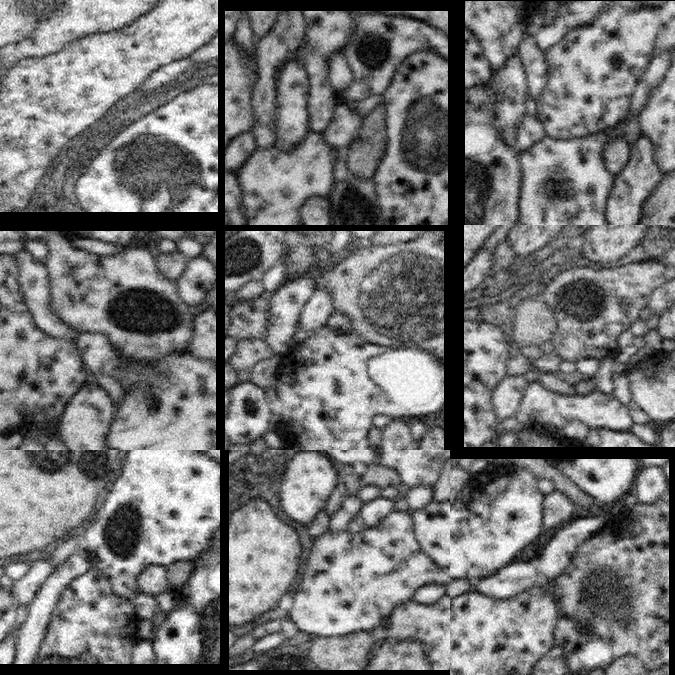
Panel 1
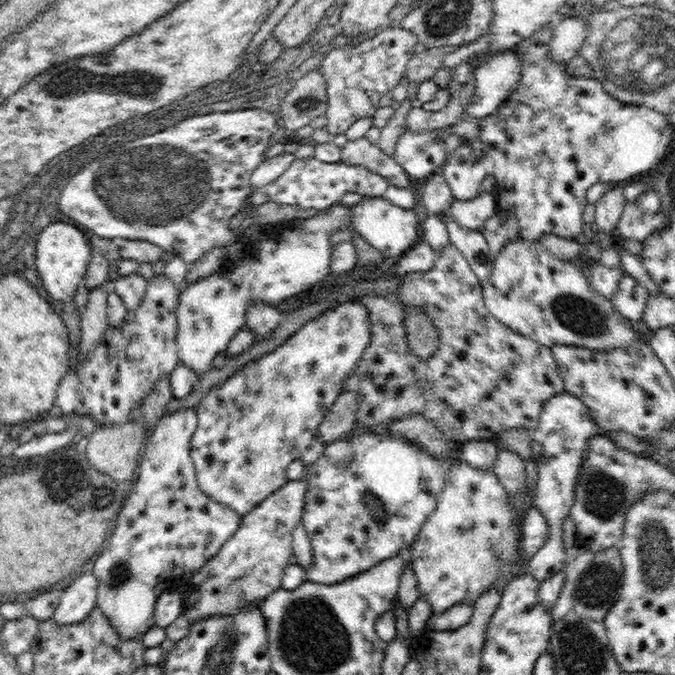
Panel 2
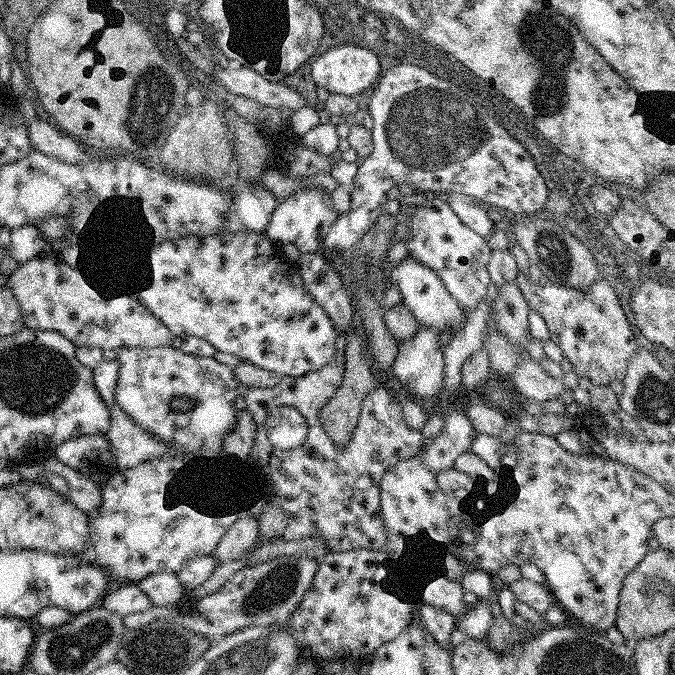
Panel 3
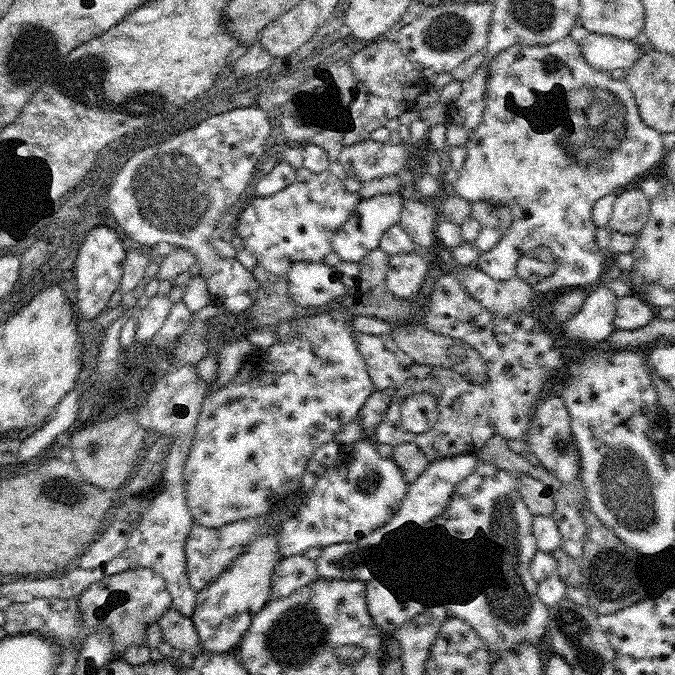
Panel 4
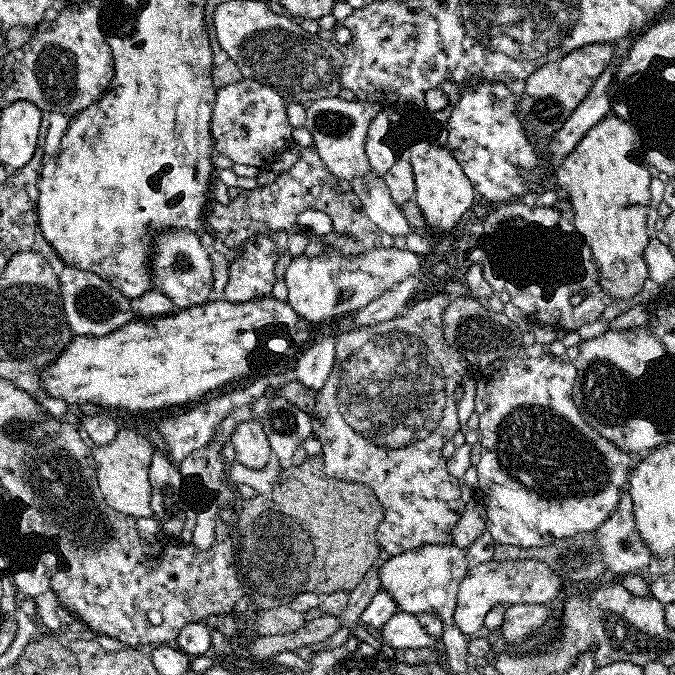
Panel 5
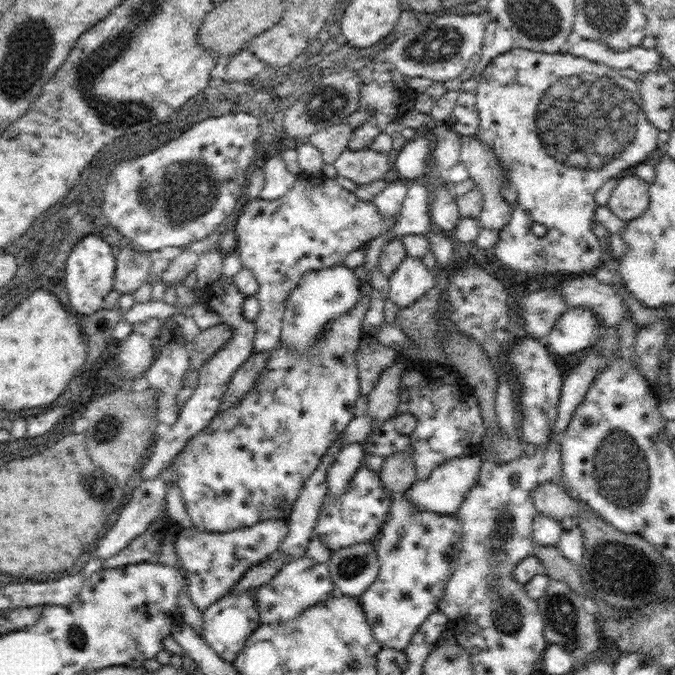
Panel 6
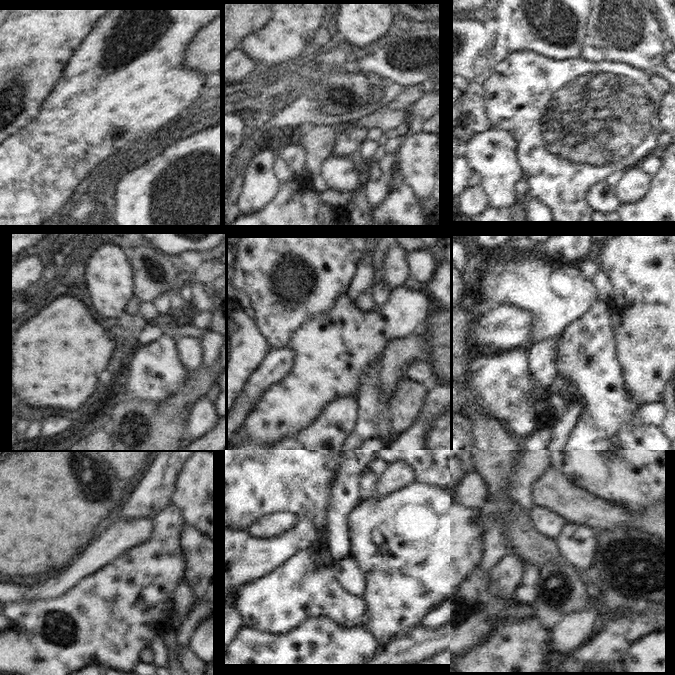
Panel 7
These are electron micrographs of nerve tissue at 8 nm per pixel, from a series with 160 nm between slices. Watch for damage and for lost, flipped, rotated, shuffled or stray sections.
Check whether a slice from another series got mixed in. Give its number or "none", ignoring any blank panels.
5

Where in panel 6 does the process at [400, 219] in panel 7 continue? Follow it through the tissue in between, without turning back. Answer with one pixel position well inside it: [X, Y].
[314, 226]

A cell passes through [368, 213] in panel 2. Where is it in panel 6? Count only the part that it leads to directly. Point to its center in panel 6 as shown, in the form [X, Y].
[412, 280]

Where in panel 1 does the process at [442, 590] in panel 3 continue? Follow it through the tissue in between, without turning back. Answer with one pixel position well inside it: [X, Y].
[200, 275]

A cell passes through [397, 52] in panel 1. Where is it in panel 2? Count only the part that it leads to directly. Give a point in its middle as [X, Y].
[613, 481]

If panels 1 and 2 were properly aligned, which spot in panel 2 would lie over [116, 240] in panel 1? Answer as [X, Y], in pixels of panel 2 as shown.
[561, 234]

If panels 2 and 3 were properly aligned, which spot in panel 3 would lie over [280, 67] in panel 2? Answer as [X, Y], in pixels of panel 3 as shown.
[597, 217]

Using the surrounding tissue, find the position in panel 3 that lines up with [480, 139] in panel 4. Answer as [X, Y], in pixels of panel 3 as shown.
[562, 447]

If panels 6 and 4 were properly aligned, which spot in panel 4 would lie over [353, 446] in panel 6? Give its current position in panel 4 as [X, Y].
[363, 440]

